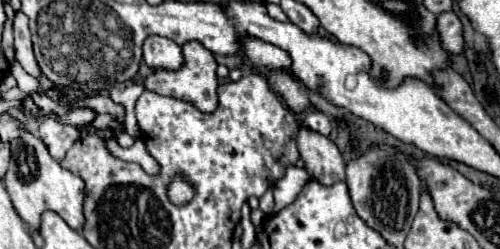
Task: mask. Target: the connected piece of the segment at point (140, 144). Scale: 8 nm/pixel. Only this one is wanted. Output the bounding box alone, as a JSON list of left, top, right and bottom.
[106,138,158,176]

